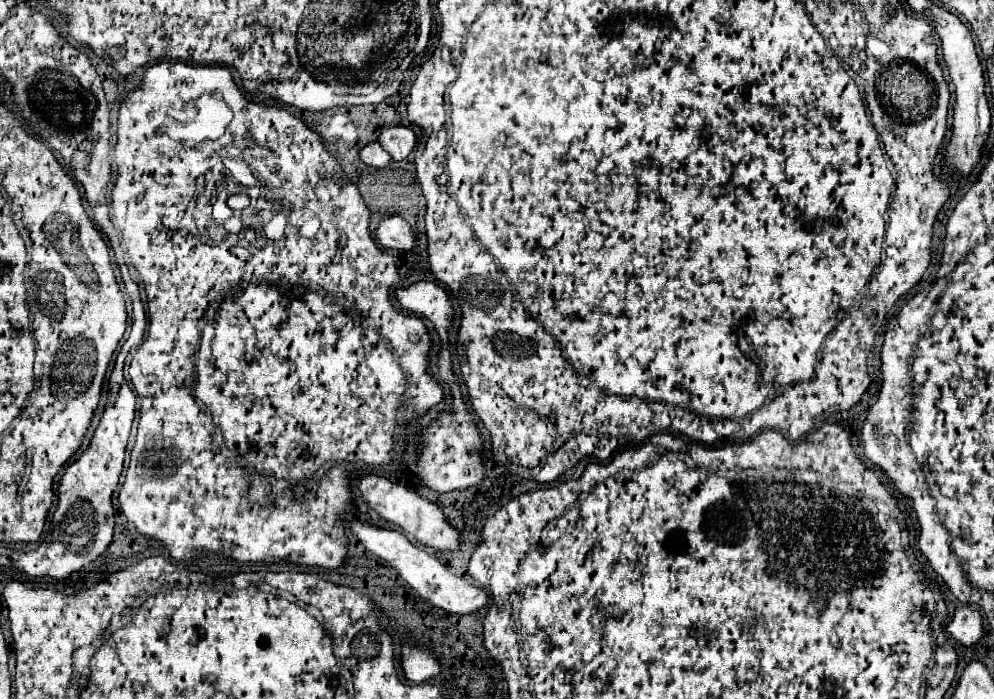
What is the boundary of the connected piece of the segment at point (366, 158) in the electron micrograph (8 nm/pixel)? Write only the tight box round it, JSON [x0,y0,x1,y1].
[360,142,390,168]

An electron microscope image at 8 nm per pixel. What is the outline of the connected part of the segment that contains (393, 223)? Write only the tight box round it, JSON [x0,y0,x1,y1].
[374,216,414,250]

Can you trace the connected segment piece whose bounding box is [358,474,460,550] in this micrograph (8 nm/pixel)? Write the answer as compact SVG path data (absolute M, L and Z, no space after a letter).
M368 474L368 476L362 476L362 478L358 480L358 490L360 490L364 502L366 502L374 512L378 512L384 520L388 520L388 522L400 526L404 534L414 536L414 538L416 538L418 542L422 542L424 546L440 548L440 550L454 550L454 548L458 546L460 534L444 520L440 508L438 508L436 504L432 504L430 500L424 500L424 498L418 496L416 492L408 490L406 486L394 484L394 482L390 482L388 478L382 478L382 476Z

